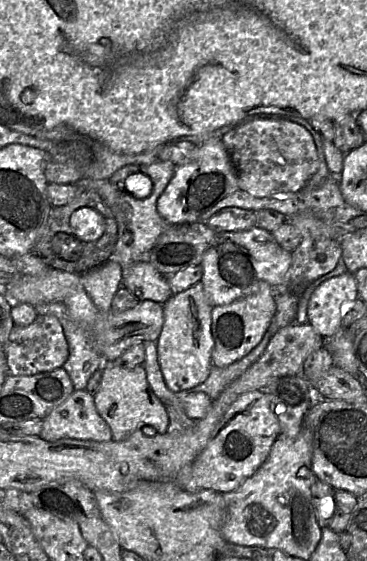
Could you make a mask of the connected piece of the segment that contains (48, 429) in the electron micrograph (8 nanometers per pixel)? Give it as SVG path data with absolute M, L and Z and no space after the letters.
M86 389L74 390L62 404L45 416L43 418L43 428L39 436L49 442L63 438L97 442L112 440L109 426L96 410L94 396L87 392Z

